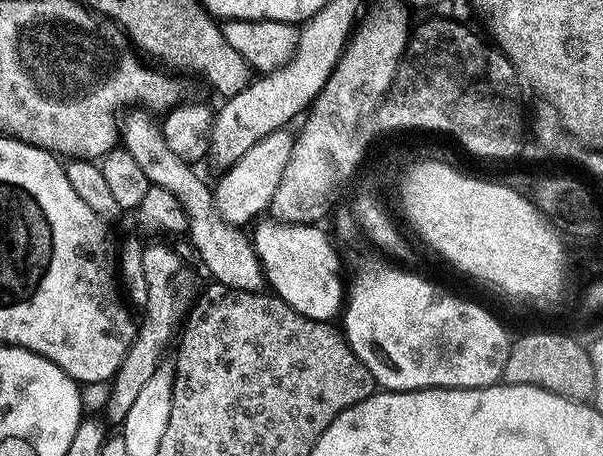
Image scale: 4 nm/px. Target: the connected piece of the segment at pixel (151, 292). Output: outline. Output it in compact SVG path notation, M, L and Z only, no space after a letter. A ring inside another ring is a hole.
M152 241L152 244L144 247L142 253L142 273L146 277L146 301L142 305L144 316L139 316L134 341L130 345L122 365L112 376L110 386L106 391L102 415L109 424L112 422L113 425L119 425L124 422L126 413L130 411L134 400L138 397L138 392L142 390L142 385L146 385L146 381L154 375L161 364L160 357L171 337L173 340L178 329L178 322L182 317L180 299L176 296L176 282L180 279L180 270L183 269L184 263L180 260L179 253L168 243L171 242Z

